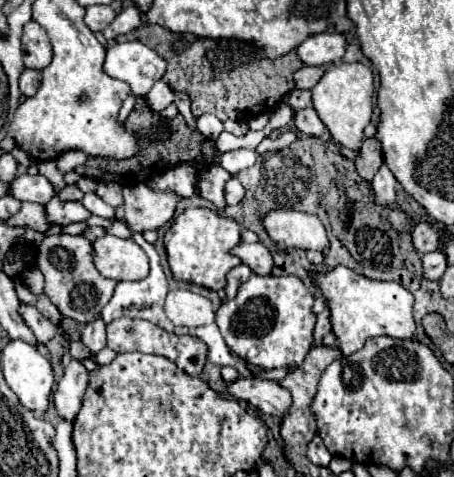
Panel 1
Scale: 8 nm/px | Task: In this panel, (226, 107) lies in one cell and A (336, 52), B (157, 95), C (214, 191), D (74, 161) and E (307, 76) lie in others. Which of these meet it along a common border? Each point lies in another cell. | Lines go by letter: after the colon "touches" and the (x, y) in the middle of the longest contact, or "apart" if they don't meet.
A: touches (299, 57)
B: touches (169, 85)
C: apart
D: apart
E: touches (293, 74)

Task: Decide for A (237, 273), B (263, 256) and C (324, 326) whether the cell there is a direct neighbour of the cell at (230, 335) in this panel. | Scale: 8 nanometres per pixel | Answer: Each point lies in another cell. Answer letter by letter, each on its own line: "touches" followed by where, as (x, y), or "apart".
A: touches (240, 286)
B: touches (261, 274)
C: touches (313, 330)

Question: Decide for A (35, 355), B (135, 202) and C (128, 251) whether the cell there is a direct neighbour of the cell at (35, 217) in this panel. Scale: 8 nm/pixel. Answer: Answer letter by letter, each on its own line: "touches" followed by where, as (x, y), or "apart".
A: apart
B: apart
C: apart

